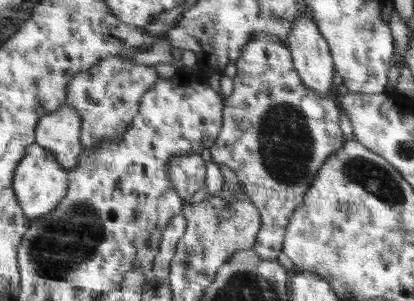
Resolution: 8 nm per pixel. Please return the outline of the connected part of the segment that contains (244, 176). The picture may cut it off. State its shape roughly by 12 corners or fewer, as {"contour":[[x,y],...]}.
{"contour":[[282,40],[236,60],[212,162],[258,209],[252,249],[284,250],[292,212],[346,141],[337,99]]}

